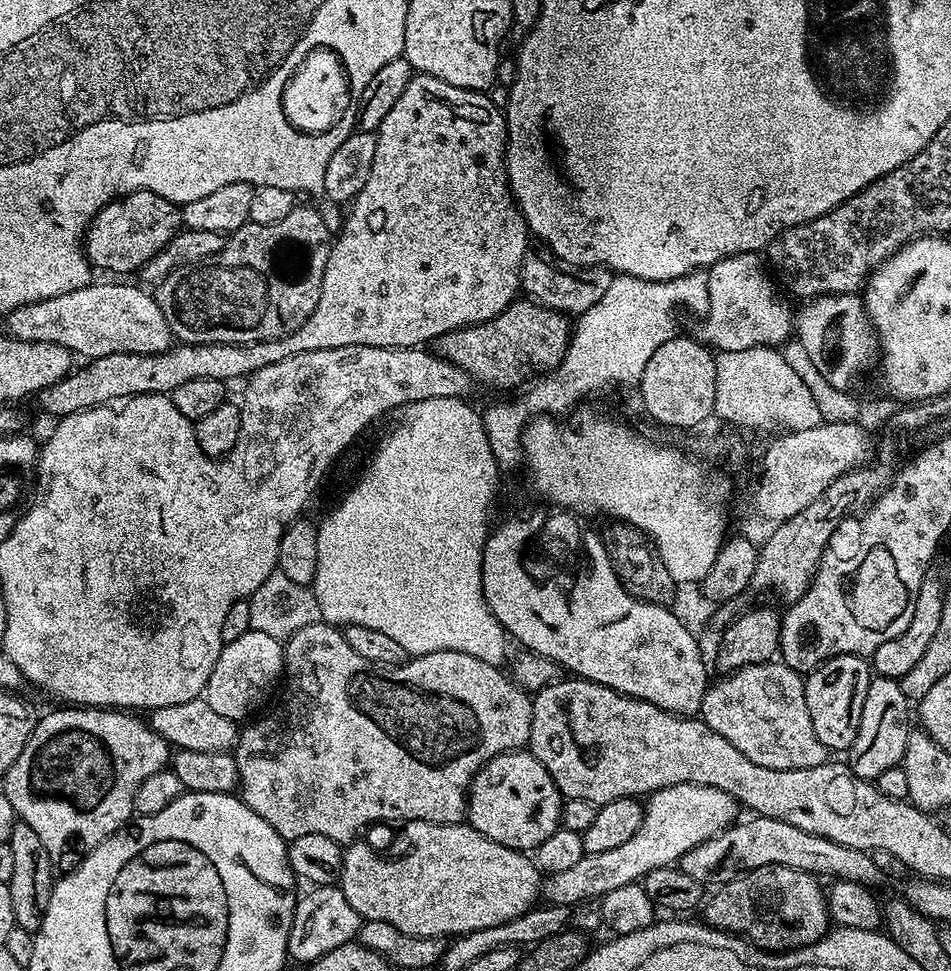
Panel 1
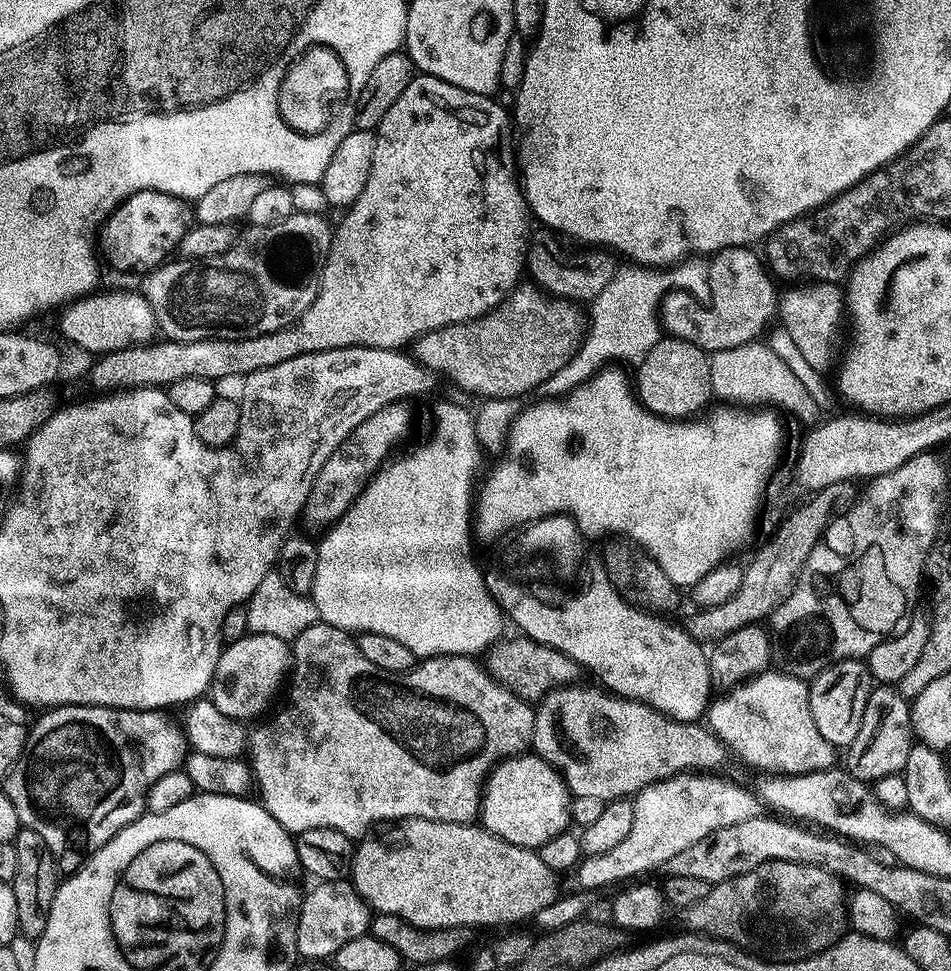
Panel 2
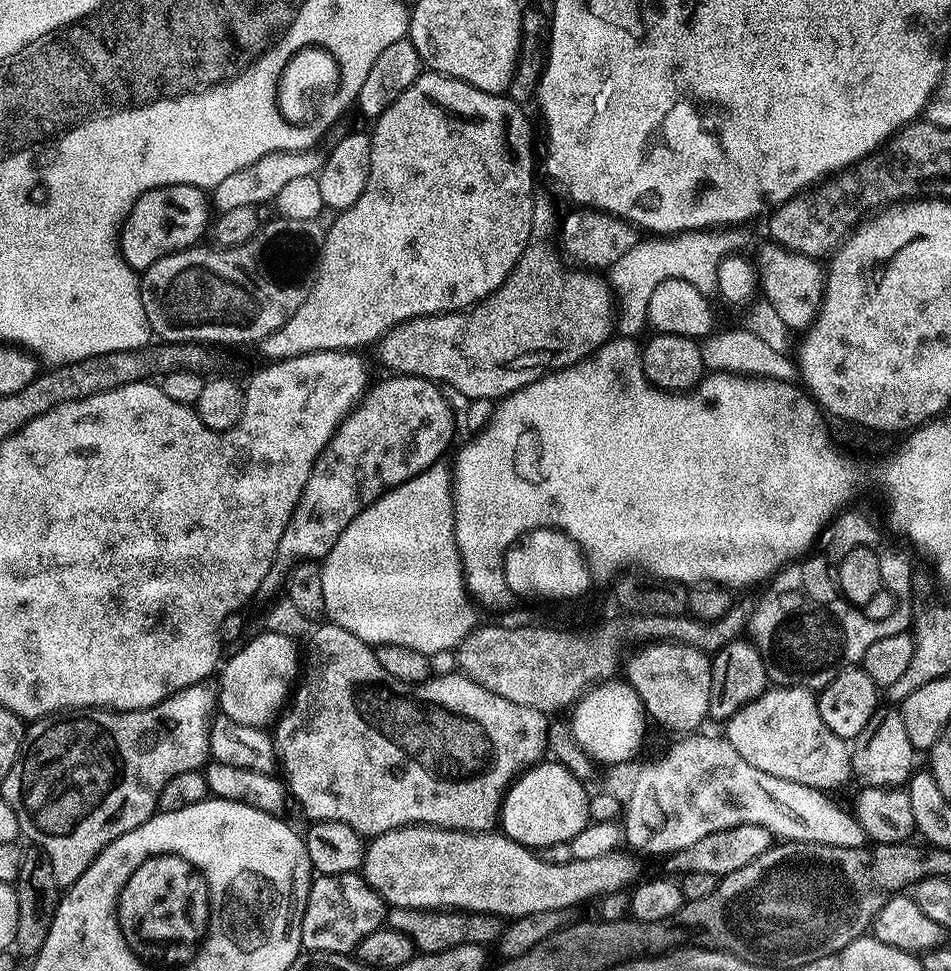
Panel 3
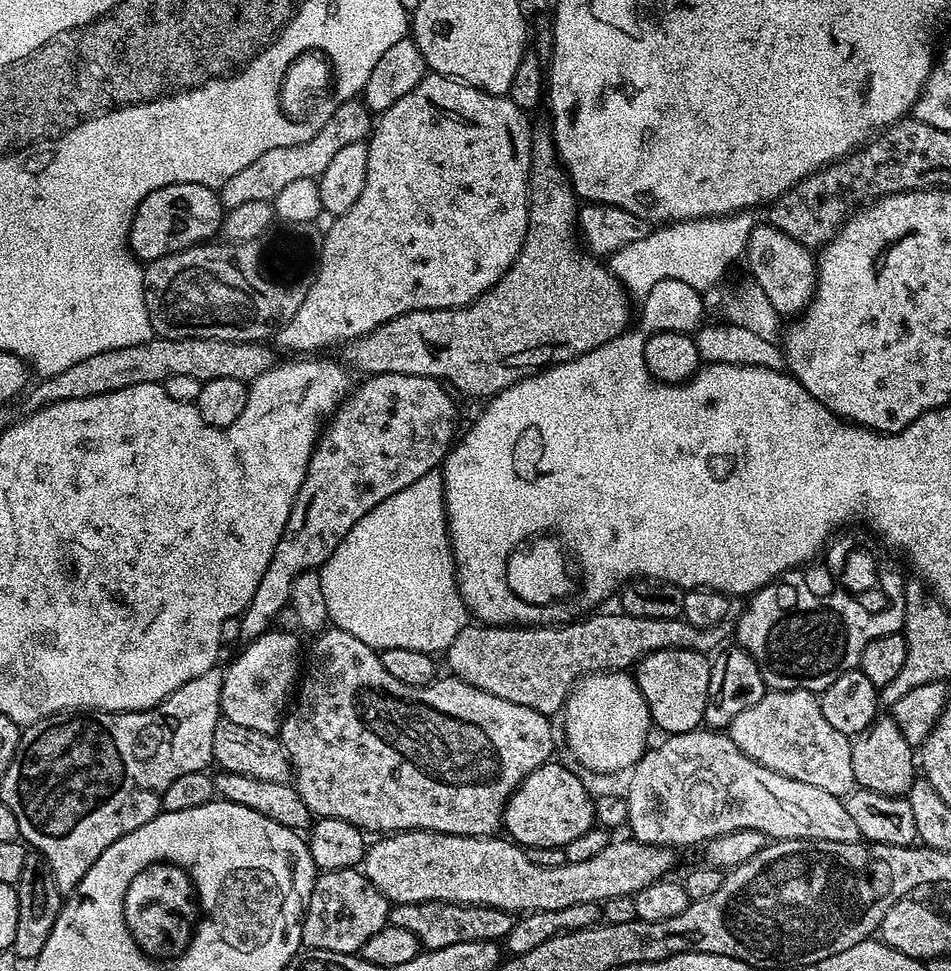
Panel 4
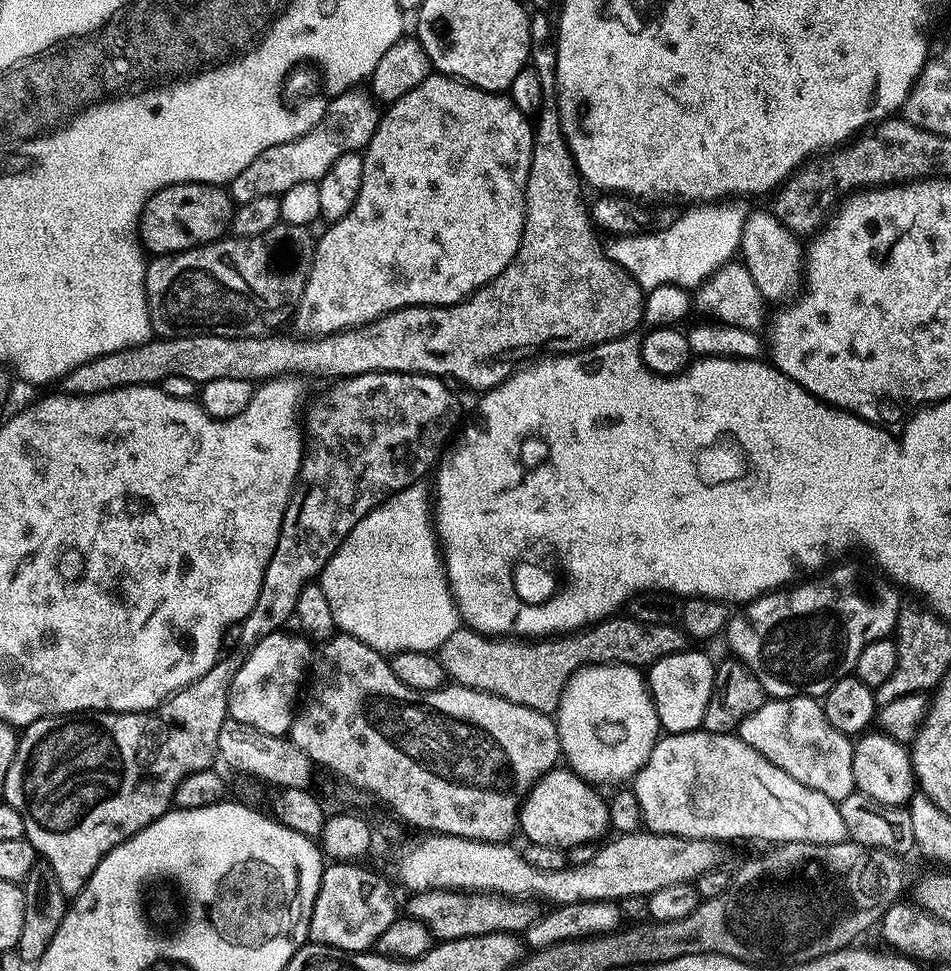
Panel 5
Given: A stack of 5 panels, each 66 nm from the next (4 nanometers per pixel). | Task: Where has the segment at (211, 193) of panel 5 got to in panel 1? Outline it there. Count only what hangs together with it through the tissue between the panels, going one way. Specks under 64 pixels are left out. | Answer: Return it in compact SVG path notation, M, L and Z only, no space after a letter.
M132 192L128 196L112 201L105 208L101 208L99 214L92 219L86 233L86 255L97 269L98 267L109 268L112 272L136 274L146 262L150 262L150 258L154 258L175 238L181 228L182 212L177 204L153 192Z

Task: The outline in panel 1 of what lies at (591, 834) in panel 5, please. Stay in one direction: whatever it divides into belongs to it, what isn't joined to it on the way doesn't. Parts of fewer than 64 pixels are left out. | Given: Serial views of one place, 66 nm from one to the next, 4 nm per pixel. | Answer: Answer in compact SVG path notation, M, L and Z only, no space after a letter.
M528 750L503 752L478 770L468 793L467 823L486 838L528 854L561 827L562 797L554 778Z

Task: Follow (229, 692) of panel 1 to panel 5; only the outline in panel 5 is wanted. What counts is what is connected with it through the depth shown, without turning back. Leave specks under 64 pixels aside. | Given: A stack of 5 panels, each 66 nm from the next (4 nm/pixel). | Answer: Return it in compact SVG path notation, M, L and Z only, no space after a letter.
M281 630L262 638L258 646L247 649L242 666L238 674L234 674L234 682L230 686L228 714L231 719L254 726L254 730L262 734L287 737L291 733L298 697L314 655L309 641L303 635L295 635Z

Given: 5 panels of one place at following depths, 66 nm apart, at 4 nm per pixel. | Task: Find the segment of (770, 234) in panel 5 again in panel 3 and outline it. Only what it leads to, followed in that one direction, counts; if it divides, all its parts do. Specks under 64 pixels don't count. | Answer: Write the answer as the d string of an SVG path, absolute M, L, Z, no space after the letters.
M775 242L760 252L758 260L758 286L765 301L774 307L775 312L782 318L791 330L807 330L817 320L820 313L820 304L824 301L824 285L826 272L817 261L811 260L797 252L789 252Z

